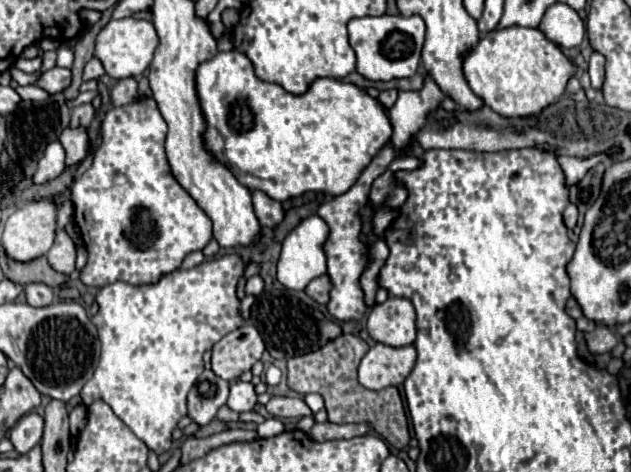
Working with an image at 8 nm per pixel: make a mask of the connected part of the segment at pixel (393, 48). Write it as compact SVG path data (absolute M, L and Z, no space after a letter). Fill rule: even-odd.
M366 16L348 22L350 46L356 52L356 70L368 80L408 78L420 66L420 50L424 44L424 22L420 16Z

